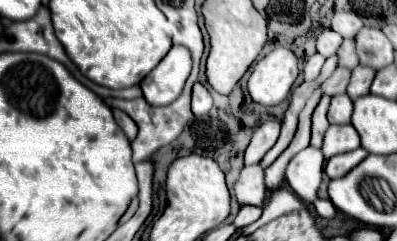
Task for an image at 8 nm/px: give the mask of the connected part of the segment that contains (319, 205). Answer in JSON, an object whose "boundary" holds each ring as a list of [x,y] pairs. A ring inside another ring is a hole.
{"boundary":[[[317,198],[313,203],[314,208],[319,216],[325,219],[332,219],[336,215],[335,206],[329,199]]]}

